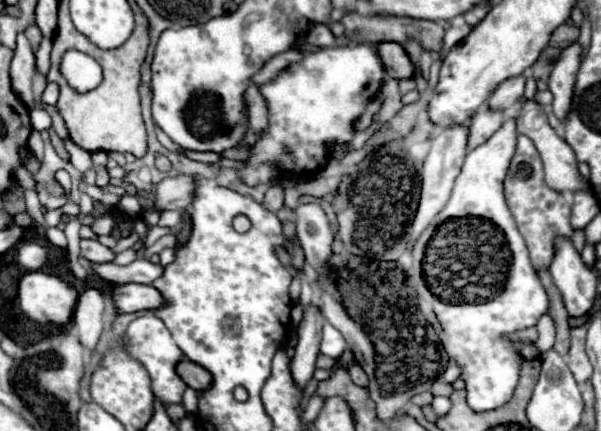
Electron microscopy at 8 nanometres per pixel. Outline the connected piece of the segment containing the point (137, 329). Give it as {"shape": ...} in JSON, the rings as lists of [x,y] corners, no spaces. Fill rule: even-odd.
{"shape":[[[148,313],[148,315],[142,315],[138,319],[134,319],[130,325],[128,325],[128,339],[130,339],[130,345],[128,345],[128,351],[134,359],[138,359],[146,371],[150,373],[150,379],[152,379],[152,391],[154,395],[158,395],[164,405],[170,405],[170,403],[180,403],[182,401],[182,393],[184,389],[188,387],[178,375],[176,375],[176,363],[184,359],[184,353],[178,349],[178,345],[174,343],[170,331],[166,329],[166,325],[162,323],[162,319],[158,319],[156,315]]]}

